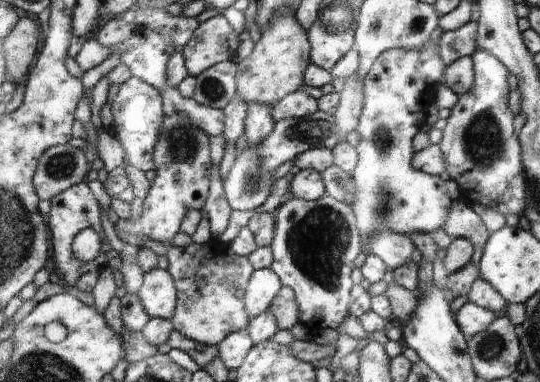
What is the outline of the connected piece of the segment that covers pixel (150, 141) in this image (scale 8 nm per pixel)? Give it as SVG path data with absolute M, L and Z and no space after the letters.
M133 77L122 86L113 104L117 137L126 148L127 158L131 165L140 168L144 173L155 168L153 153L159 142L159 137L162 136L163 119L167 111L158 90L137 77Z

